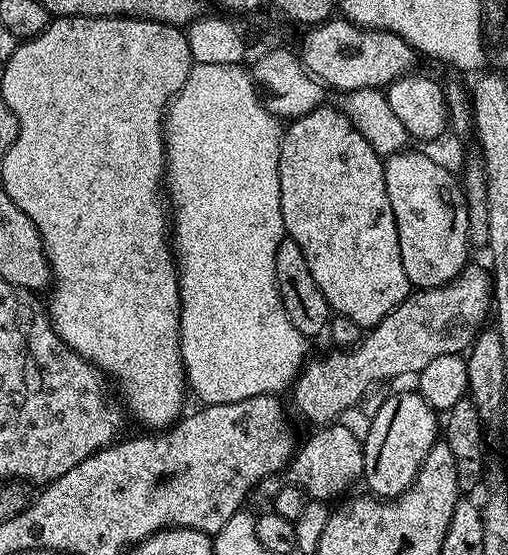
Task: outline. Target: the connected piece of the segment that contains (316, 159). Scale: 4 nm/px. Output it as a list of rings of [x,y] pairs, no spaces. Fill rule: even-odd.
[[[321,104],[316,110],[304,114],[301,118],[295,119],[292,126],[283,131],[280,140],[280,203],[282,204],[282,220],[284,221],[284,233],[287,237],[302,248],[302,256],[306,256],[306,264],[310,267],[318,288],[322,288],[322,296],[326,296],[329,307],[339,317],[354,320],[361,328],[371,328],[378,325],[388,314],[394,312],[410,293],[410,283],[406,276],[406,268],[402,268],[402,252],[398,244],[398,228],[394,220],[394,208],[390,208],[390,196],[386,194],[386,180],[384,179],[384,162],[381,155],[370,148],[366,136],[354,128],[354,124],[349,120],[348,115],[335,105]]]

